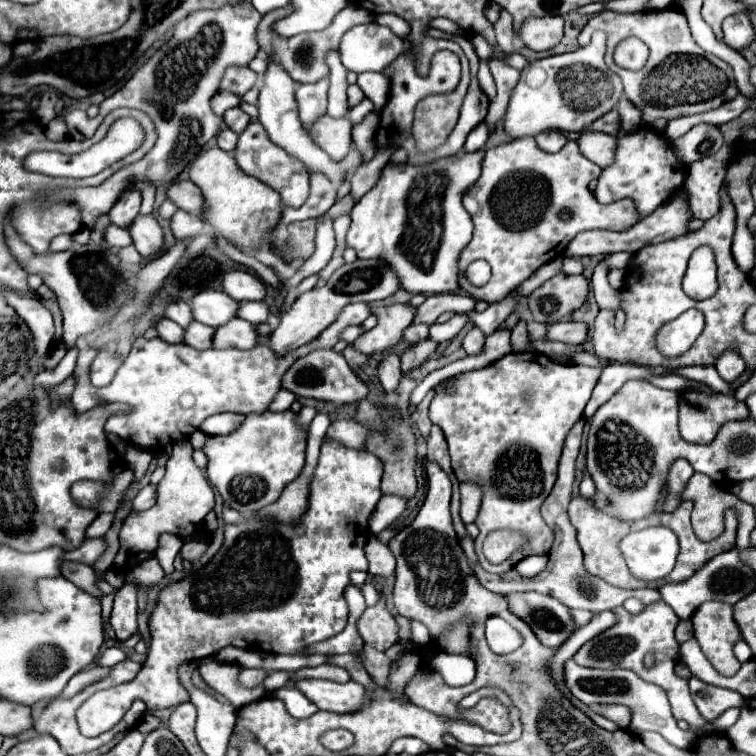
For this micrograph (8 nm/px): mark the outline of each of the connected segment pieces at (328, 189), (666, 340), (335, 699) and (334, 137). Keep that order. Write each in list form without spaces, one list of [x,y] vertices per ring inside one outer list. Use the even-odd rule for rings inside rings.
[[[311,174],[311,194],[309,194],[307,202],[301,208],[283,208],[279,226],[283,226],[283,224],[287,226],[297,220],[317,218],[317,216],[325,214],[335,204],[335,194],[337,194],[337,188],[325,176]]]
[[[695,310],[685,312],[683,316],[673,320],[671,324],[665,324],[659,330],[659,336],[657,336],[659,350],[665,356],[683,354],[697,340],[699,332],[703,330],[703,324],[705,324],[705,320],[703,320],[701,312],[695,312]]]
[[[303,678],[303,680],[295,680],[293,688],[301,690],[311,702],[319,706],[319,710],[355,712],[355,708],[363,704],[363,686],[355,680],[339,684],[331,680]]]
[[[325,114],[317,118],[311,128],[307,128],[307,134],[333,160],[341,160],[351,148],[351,128],[353,124],[347,118],[331,118]]]

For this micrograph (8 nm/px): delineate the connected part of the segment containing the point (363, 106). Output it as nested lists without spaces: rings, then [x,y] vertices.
[[[363,98],[359,104],[355,104],[353,108],[351,108],[351,112],[349,112],[349,118],[351,118],[351,122],[353,124],[357,124],[357,122],[361,122],[369,112],[373,110],[373,104],[371,104],[371,100],[367,100],[367,98]]]

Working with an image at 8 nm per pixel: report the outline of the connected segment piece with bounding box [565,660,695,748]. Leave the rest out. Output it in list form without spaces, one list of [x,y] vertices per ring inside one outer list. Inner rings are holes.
[[[573,660],[565,662],[565,684],[571,694],[585,704],[623,704],[631,710],[631,730],[641,734],[645,730],[655,730],[663,734],[673,746],[689,748],[693,744],[695,734],[683,732],[677,726],[677,720],[671,716],[669,700],[663,688],[655,684],[647,684],[631,670],[591,670],[575,664]]]

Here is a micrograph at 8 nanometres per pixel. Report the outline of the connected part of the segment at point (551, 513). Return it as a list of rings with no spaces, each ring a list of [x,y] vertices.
[[[579,420],[571,432],[567,434],[565,438],[565,446],[563,446],[563,452],[561,452],[561,460],[559,460],[559,476],[557,476],[557,482],[551,490],[551,494],[547,496],[547,500],[543,502],[541,506],[541,514],[545,518],[545,522],[553,528],[555,532],[555,544],[553,544],[553,552],[549,554],[549,566],[539,572],[537,576],[533,578],[523,578],[519,574],[515,574],[513,570],[511,572],[505,572],[505,574],[489,574],[489,572],[483,572],[483,568],[479,568],[479,562],[477,562],[477,556],[475,556],[475,550],[473,550],[473,540],[469,538],[461,518],[459,518],[459,482],[455,480],[455,474],[451,472],[451,464],[449,464],[449,452],[447,452],[447,442],[445,442],[445,436],[441,432],[439,426],[433,424],[431,428],[431,434],[429,434],[429,440],[427,440],[427,460],[439,464],[451,478],[453,482],[453,498],[451,498],[451,516],[453,516],[453,528],[457,532],[457,538],[459,538],[459,544],[469,560],[469,566],[475,574],[475,578],[479,580],[479,584],[487,590],[499,593],[507,594],[507,592],[525,592],[525,590],[535,590],[539,594],[549,594],[553,596],[555,600],[559,600],[563,606],[567,606],[569,610],[589,610],[593,614],[597,612],[603,612],[603,610],[611,610],[615,606],[621,606],[623,604],[623,588],[617,588],[617,586],[611,586],[607,584],[605,580],[599,580],[591,574],[587,574],[587,570],[583,568],[583,554],[581,554],[581,546],[577,542],[577,530],[573,528],[569,516],[567,516],[567,504],[571,500],[571,484],[573,484],[573,474],[575,474],[575,458],[577,458],[577,452],[579,452],[579,446],[581,446],[581,436],[583,436],[583,426],[585,426],[585,420]]]

